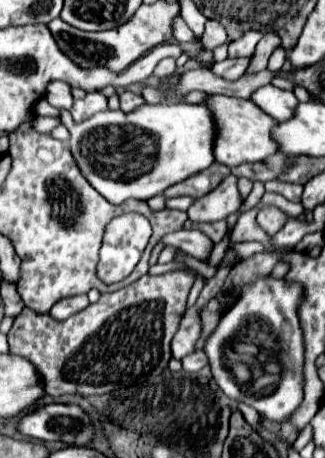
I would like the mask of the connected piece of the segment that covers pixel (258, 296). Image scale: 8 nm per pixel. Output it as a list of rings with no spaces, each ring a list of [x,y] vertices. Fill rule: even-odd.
[[[263,276],[251,288],[243,288],[239,300],[219,320],[217,330],[209,336],[205,352],[217,386],[233,400],[241,400],[253,406],[269,420],[283,422],[303,400],[303,332],[297,318],[303,288],[299,284],[287,284],[283,278],[273,280]]]

